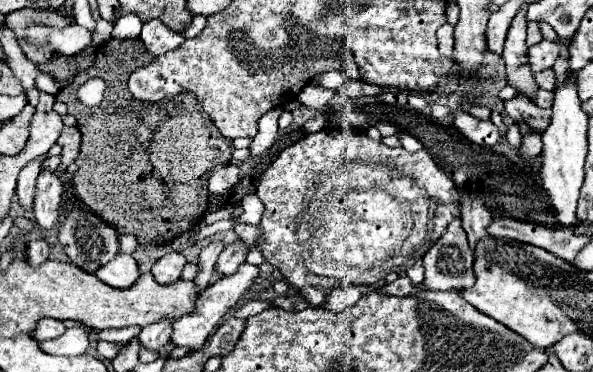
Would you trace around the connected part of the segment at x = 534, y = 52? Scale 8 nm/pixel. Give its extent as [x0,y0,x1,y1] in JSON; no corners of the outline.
[526,40,570,72]

